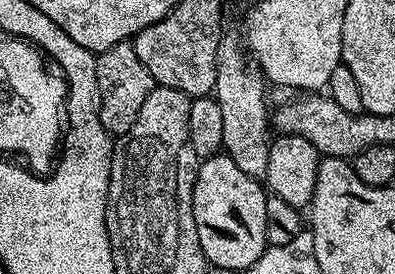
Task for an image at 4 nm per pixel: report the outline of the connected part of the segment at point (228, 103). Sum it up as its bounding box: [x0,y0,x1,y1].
[213,38,272,181]

